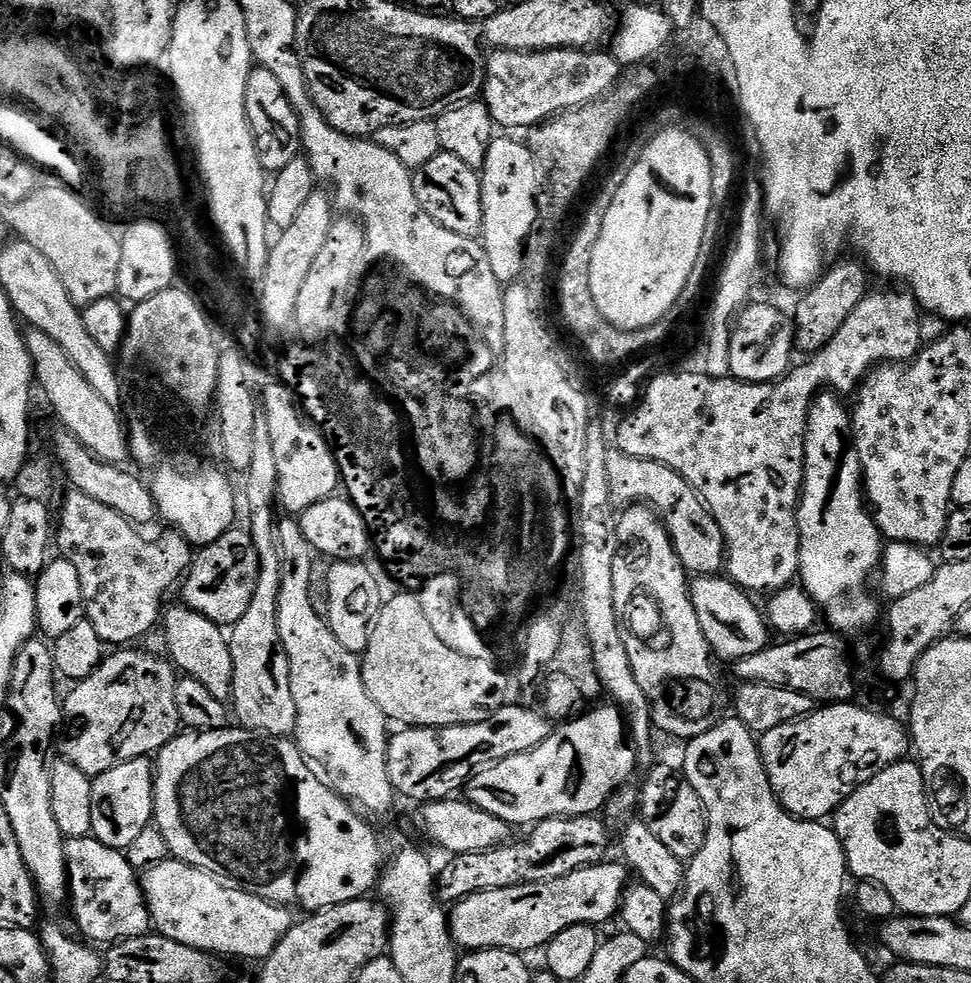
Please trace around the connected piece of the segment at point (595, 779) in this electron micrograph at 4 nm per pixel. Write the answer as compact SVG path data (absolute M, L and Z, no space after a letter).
M611 707L612 708L596 708L593 712L586 713L585 716L577 715L567 722L561 723L541 744L534 746L534 750L526 750L522 754L514 754L510 758L497 760L496 763L479 769L466 785L466 799L474 806L478 806L490 814L494 814L494 818L502 818L502 822L513 826L519 826L519 824L535 826L539 824L541 820L549 820L555 816L590 816L599 813L601 811L599 808L603 809L606 802L612 799L614 793L629 783L628 778L636 766L636 755L638 755L637 749L630 743L630 736L626 731L626 717L623 711L621 711L619 707Z

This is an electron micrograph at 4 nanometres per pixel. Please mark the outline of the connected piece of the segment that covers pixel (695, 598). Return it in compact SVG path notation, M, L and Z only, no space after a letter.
M723 575L698 576L691 581L692 601L698 620L702 622L702 634L717 657L725 656L729 662L758 654L770 643L770 625L765 613L756 609L751 595L733 584Z

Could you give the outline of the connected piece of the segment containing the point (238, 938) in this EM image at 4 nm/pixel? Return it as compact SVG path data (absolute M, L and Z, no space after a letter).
M175 858L162 862L162 866L154 866L154 870L143 873L142 876L144 901L148 904L151 927L159 935L174 938L174 942L182 942L182 946L194 946L198 950L215 952L217 956L225 958L237 956L240 960L263 962L274 950L274 946L278 946L281 938L291 930L294 923L293 913L285 905L271 904L243 887L224 883L228 882L221 882L211 872Z

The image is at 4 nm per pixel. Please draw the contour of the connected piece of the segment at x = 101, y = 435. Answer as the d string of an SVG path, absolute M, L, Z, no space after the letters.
M29 327L24 332L24 341L32 359L35 383L39 391L40 388L44 391L53 414L60 419L59 427L69 432L74 438L78 438L78 442L82 442L82 446L86 446L86 450L90 450L90 454L94 454L102 462L123 465L125 463L123 460L127 461L130 453L126 424L124 428L118 409L110 406L110 402L104 401L96 393L94 386L86 382L82 370L78 370L78 366L70 362L70 354L66 354L66 350L62 350L62 346L58 346L58 342L50 338L50 334L42 334L42 330Z

